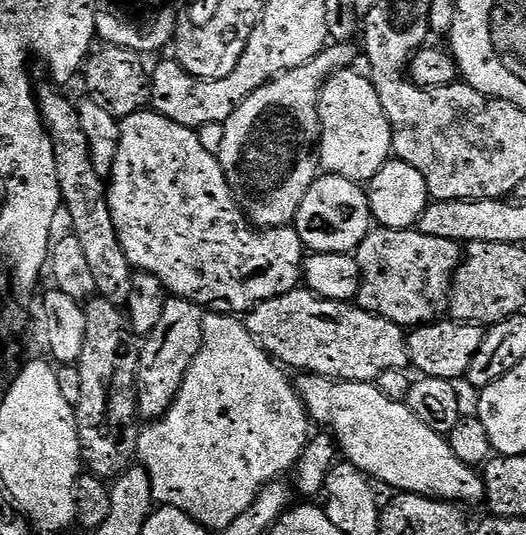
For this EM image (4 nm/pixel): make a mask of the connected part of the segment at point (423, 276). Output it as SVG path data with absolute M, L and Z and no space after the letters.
M374 228L356 249L355 256L361 268L361 289L355 301L367 312L387 319L412 331L422 325L432 325L442 320L449 311L449 299L453 292L453 277L463 260L463 249L451 239L435 239L435 235L423 235L420 229Z

